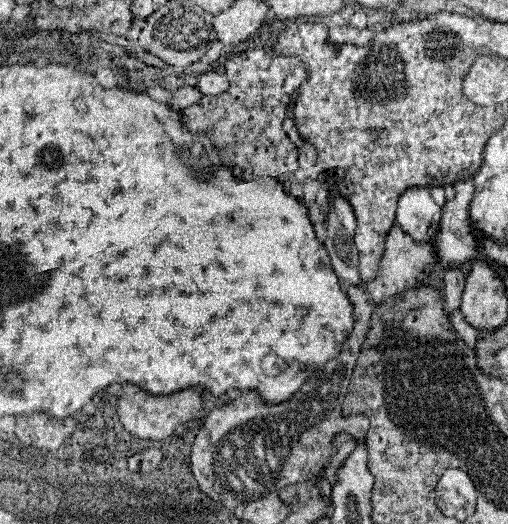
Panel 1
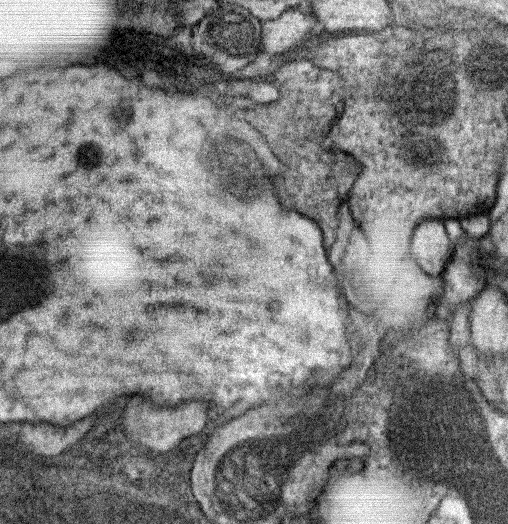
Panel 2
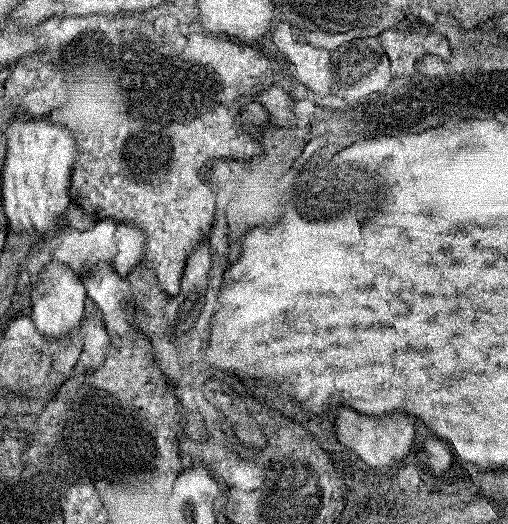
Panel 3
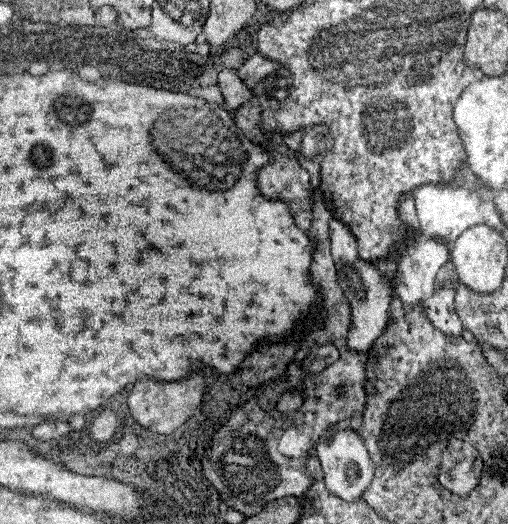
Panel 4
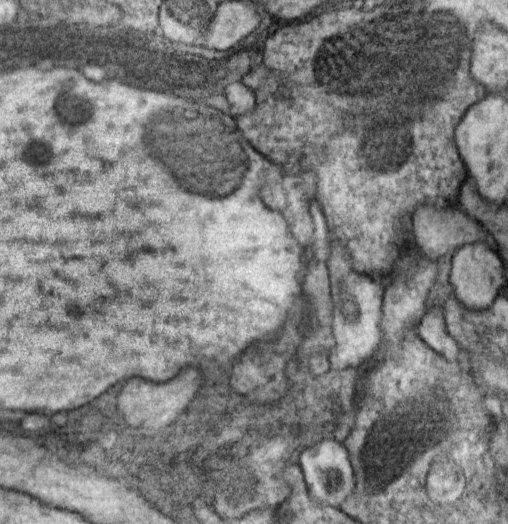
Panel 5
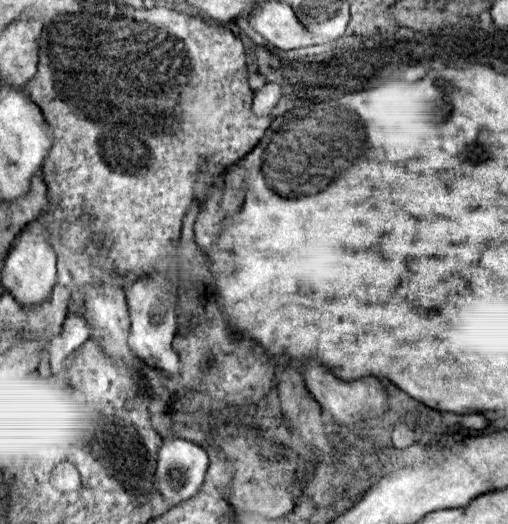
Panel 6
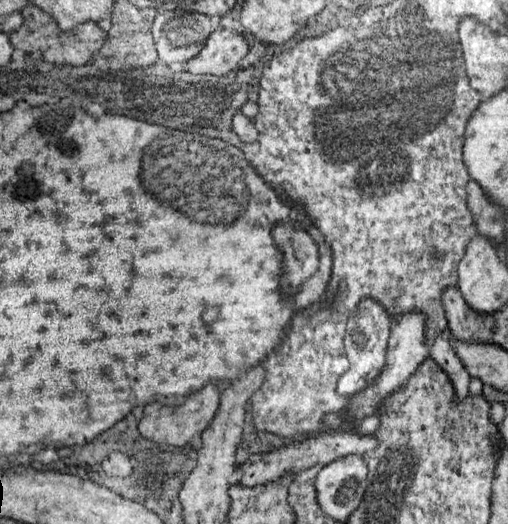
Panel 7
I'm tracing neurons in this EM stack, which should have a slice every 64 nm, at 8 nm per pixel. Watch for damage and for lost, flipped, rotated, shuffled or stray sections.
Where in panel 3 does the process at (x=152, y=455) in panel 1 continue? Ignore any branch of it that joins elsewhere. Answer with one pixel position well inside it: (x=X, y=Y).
(x=408, y=480)

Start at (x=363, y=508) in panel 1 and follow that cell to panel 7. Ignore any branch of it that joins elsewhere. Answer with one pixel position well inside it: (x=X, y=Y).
(x=342, y=484)

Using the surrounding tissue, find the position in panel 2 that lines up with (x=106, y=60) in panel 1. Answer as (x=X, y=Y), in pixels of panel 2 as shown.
(x=155, y=62)

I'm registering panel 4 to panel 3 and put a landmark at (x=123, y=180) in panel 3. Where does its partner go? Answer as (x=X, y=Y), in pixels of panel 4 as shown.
(x=411, y=143)

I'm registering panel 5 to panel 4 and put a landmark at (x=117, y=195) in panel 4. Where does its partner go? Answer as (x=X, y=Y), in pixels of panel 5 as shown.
(x=115, y=195)

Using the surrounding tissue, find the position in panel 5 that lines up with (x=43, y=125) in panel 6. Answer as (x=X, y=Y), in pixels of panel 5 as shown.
(x=464, y=125)

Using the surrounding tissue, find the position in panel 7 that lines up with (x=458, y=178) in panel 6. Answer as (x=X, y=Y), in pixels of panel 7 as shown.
(x=53, y=212)

